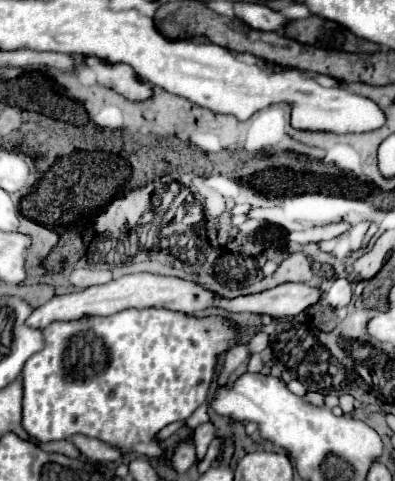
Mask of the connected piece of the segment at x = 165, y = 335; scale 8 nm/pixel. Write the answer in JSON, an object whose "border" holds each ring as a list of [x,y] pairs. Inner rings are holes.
{"border":[[[126,309],[120,311],[112,317],[82,317],[80,321],[68,321],[68,323],[56,323],[48,325],[44,333],[44,349],[34,353],[22,371],[22,381],[24,381],[24,413],[22,413],[22,425],[30,437],[36,441],[58,441],[58,439],[70,439],[76,433],[82,433],[86,437],[96,437],[100,441],[106,441],[124,453],[142,453],[148,457],[158,457],[162,455],[160,445],[154,441],[154,435],[168,423],[172,421],[184,421],[188,419],[208,397],[208,387],[214,377],[214,367],[218,363],[218,357],[222,351],[230,349],[232,343],[238,339],[240,329],[232,325],[230,321],[222,317],[204,317],[204,319],[194,319],[178,311],[168,311],[168,309]]]}

